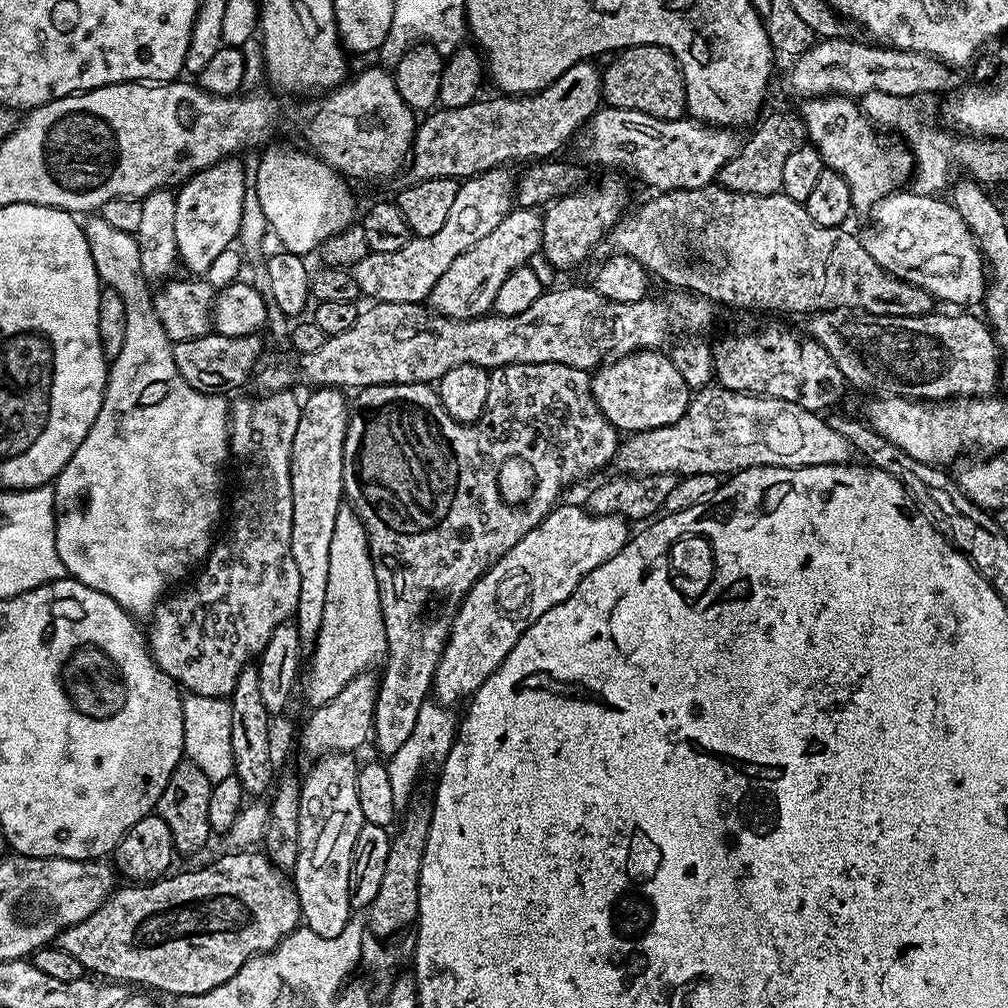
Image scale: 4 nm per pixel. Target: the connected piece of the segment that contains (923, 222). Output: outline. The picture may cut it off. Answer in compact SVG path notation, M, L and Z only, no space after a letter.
M897 190L890 193L886 198L882 198L876 204L873 204L870 213L872 219L872 228L868 228L862 232L862 239L864 242L864 249L866 254L870 254L870 258L874 258L874 262L878 262L878 266L882 266L884 271L891 274L891 276L899 276L901 280L910 282L926 290L937 301L945 300L948 304L976 304L979 305L984 299L984 289L986 287L986 265L984 262L984 255L980 253L978 242L974 238L974 234L970 230L970 226L966 226L966 222L962 218L962 214L958 214L958 210L947 199L941 198L939 195L923 196L911 190Z

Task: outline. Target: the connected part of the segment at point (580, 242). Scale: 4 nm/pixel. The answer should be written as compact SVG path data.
M608 170L605 173L597 184L589 183L568 196L553 200L543 209L540 247L542 256L545 256L554 267L572 268L575 264L582 263L595 250L596 243L603 236L605 239L620 221L620 217L625 215L629 207L628 184L623 180L625 177L616 170Z

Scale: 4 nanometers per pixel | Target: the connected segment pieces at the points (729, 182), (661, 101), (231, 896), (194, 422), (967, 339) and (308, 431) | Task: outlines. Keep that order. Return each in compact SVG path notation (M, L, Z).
M795 111L772 112L768 117L766 116L751 129L752 137L741 143L734 158L730 158L730 162L726 162L720 168L718 183L726 190L734 190L742 194L774 194L780 191L786 157L802 143L806 133Z
M639 44L615 53L609 60L612 61L603 65L600 78L600 94L607 107L638 110L659 120L678 120L685 115L686 86L682 70L662 46Z
M228 850L225 856L220 856L217 860L210 861L205 868L196 868L193 872L180 872L177 876L169 874L155 882L145 883L143 886L117 887L112 895L102 902L102 906L98 906L98 910L94 910L88 918L60 933L58 946L62 950L66 950L66 954L70 954L73 958L78 958L78 962L82 962L85 973L95 974L105 981L123 982L125 985L145 984L148 988L157 988L158 991L169 992L172 996L195 998L206 994L210 990L214 990L214 986L222 986L222 982L234 978L234 974L238 974L238 970L242 970L242 966L250 958L261 956L262 953L270 952L273 948L277 948L295 928L301 927L302 917L300 915L298 894L293 881L289 877L287 880L284 876L287 875L282 874L281 869L274 867L268 861L263 851Z
M99 214L89 215L83 221L82 227L101 281L107 287L113 288L118 294L118 298L122 298L122 306L126 306L126 335L124 335L122 351L118 354L118 358L110 361L108 385L104 388L104 401L98 410L98 418L94 418L94 426L90 426L86 438L82 438L78 450L74 450L70 462L66 462L66 466L57 474L54 481L56 490L56 545L58 546L58 558L62 558L64 571L71 579L114 598L114 602L118 602L118 606L125 608L133 617L140 618L143 612L148 614L155 609L165 593L171 589L168 588L171 584L177 583L176 585L179 585L181 583L179 580L188 571L191 573L193 570L199 569L207 560L209 550L212 549L214 543L212 531L215 530L216 523L220 520L220 471L223 470L224 463L229 463L230 460L230 404L223 395L194 390L194 386L190 386L190 382L186 382L186 378L182 378L182 374L178 374L178 366L174 366L174 354L172 353L174 341L166 334L166 330L154 310L154 302L152 301L154 292L150 287L150 281L143 276L141 255L135 235L110 226Z
M834 308L809 315L806 332L838 362L849 385L869 388L872 394L933 402L993 395L998 345L991 327L979 315L936 315L879 316Z
M320 386L307 401L303 401L298 418L298 430L294 436L289 456L290 505L293 522L289 546L291 560L296 567L296 617L294 623L301 641L315 641L322 626L322 614L326 608L326 586L330 582L330 542L334 539L334 522L338 522L338 510L344 500L342 462L344 461L344 439L348 429L350 404L344 401L345 393L339 388Z

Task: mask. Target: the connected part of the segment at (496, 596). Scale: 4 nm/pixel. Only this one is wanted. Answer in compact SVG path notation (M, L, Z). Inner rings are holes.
M563 504L553 508L542 523L534 526L534 530L527 532L509 552L504 553L459 601L460 609L457 610L456 617L451 617L448 641L438 662L434 681L434 696L439 703L456 706L460 699L463 701L471 697L482 686L482 682L490 678L490 674L503 662L506 654L510 654L514 642L518 642L518 638L529 626L538 622L538 618L542 618L546 610L570 598L578 582L582 582L582 578L590 574L590 570L606 562L611 556L618 554L622 546L626 546L630 539L630 524L623 516L593 516L581 505L580 509L576 504Z

